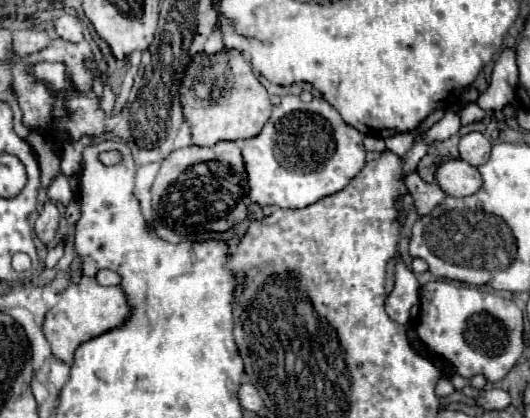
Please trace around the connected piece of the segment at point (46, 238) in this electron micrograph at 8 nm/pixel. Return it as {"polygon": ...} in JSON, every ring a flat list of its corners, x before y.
{"polygon":[[44,205,42,213,38,215,36,225,34,225,36,235,38,235,38,239,40,239,44,245,52,243,52,239,54,239,54,235,56,235,56,229,58,229,58,221,60,221,60,215,58,215,56,205]]}

